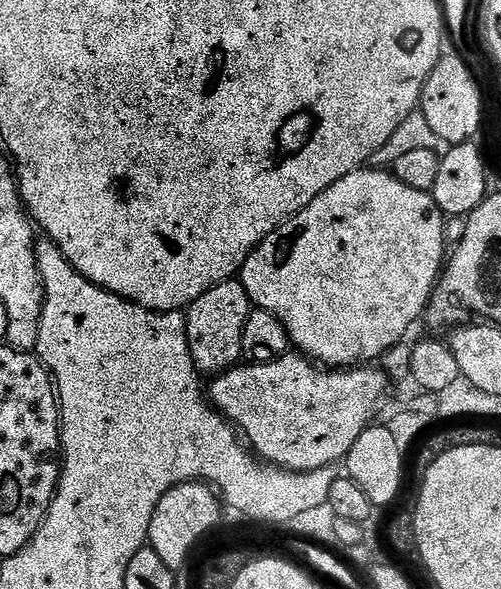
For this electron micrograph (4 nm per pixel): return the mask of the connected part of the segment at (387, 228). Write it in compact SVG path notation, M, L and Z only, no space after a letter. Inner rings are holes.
M368 166L347 174L347 178L339 178L311 206L299 210L279 230L271 233L266 240L260 244L249 255L247 262L240 270L239 279L241 284L247 290L250 305L267 310L267 314L275 314L279 322L289 335L289 343L298 353L304 354L310 360L318 365L324 366L330 370L344 370L354 366L365 366L370 362L380 361L381 355L391 346L402 343L409 332L409 327L416 320L420 321L425 315L426 308L429 307L429 300L433 296L433 290L437 287L438 280L441 279L443 265L447 260L447 248L445 252L445 223L447 217L445 213L439 210L439 206L434 202L432 195L423 190L412 189L400 181L392 171L379 168L370 168Z

